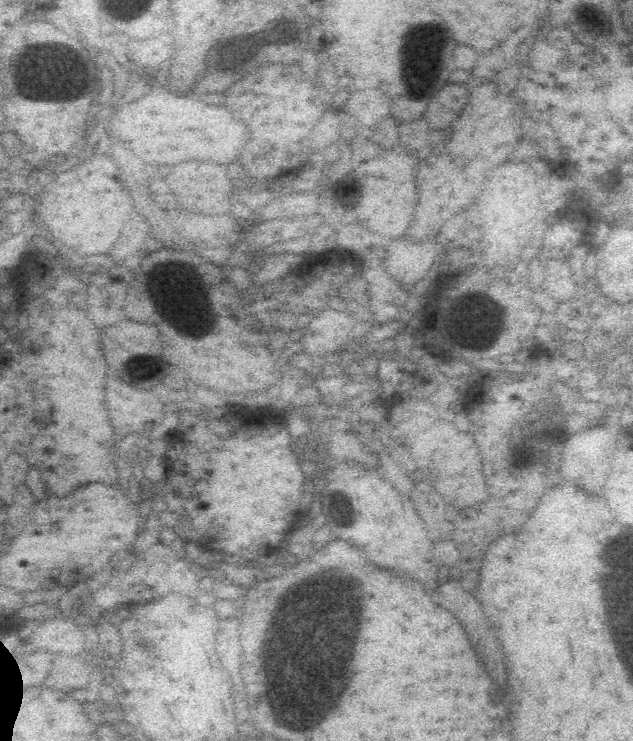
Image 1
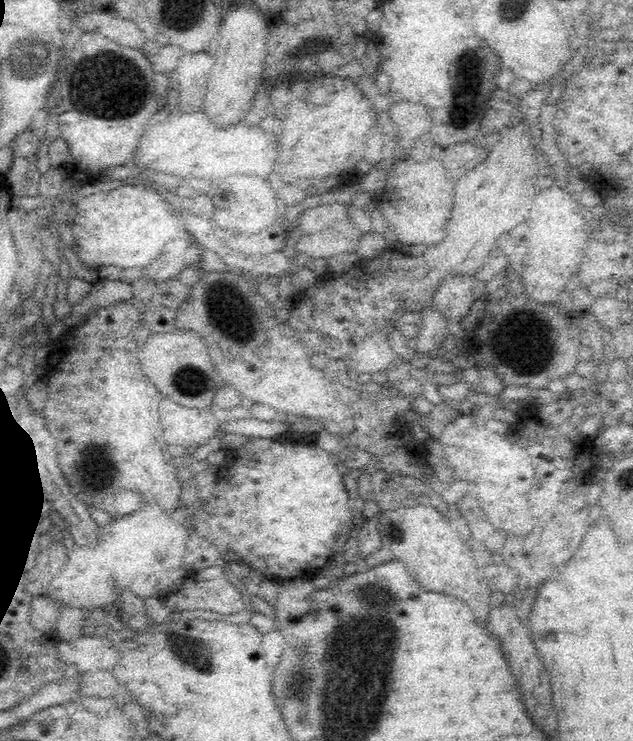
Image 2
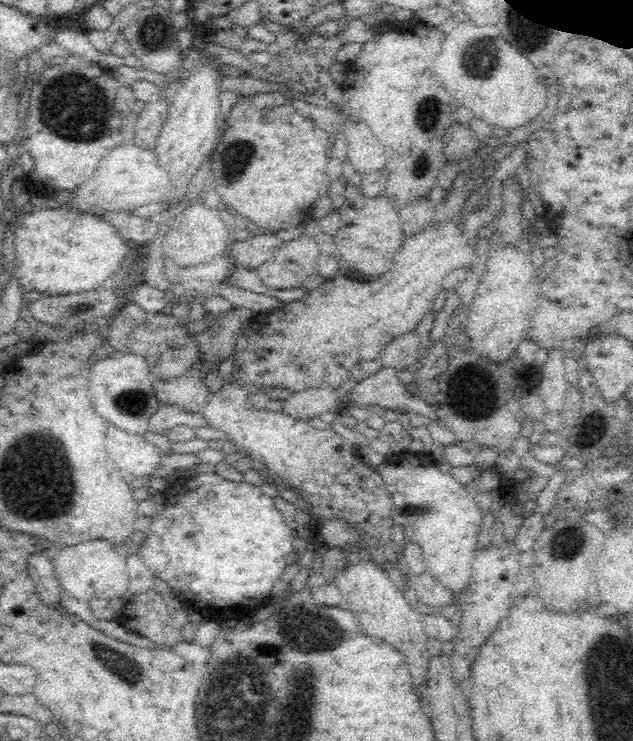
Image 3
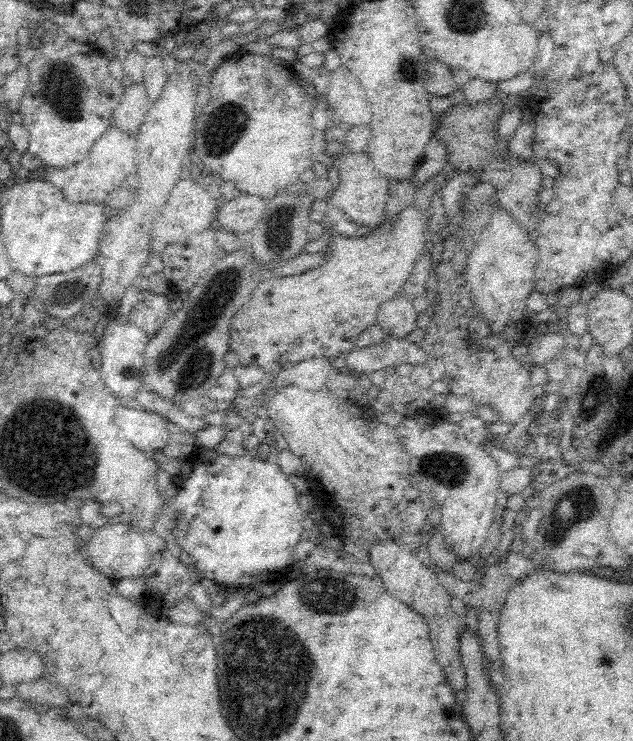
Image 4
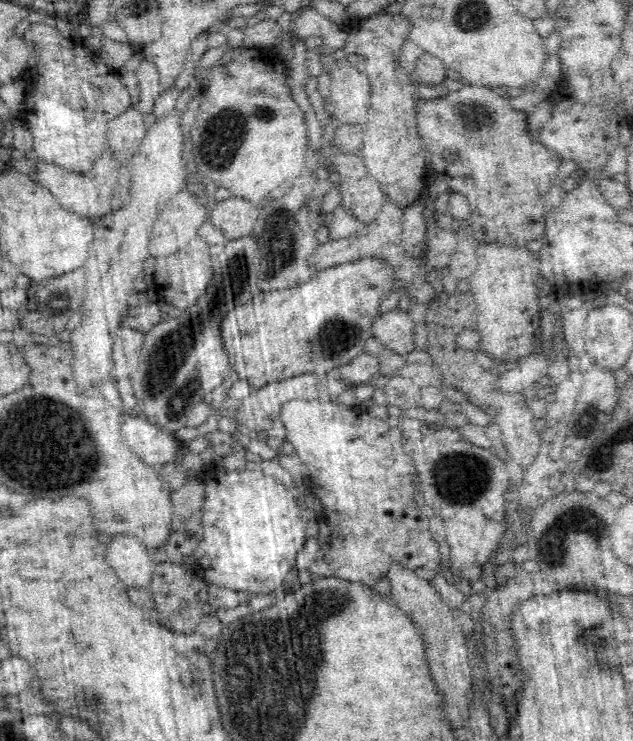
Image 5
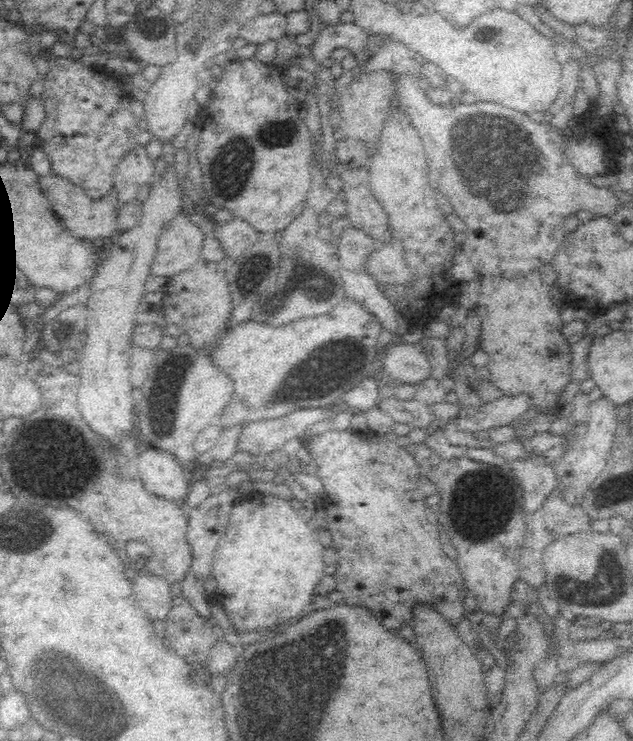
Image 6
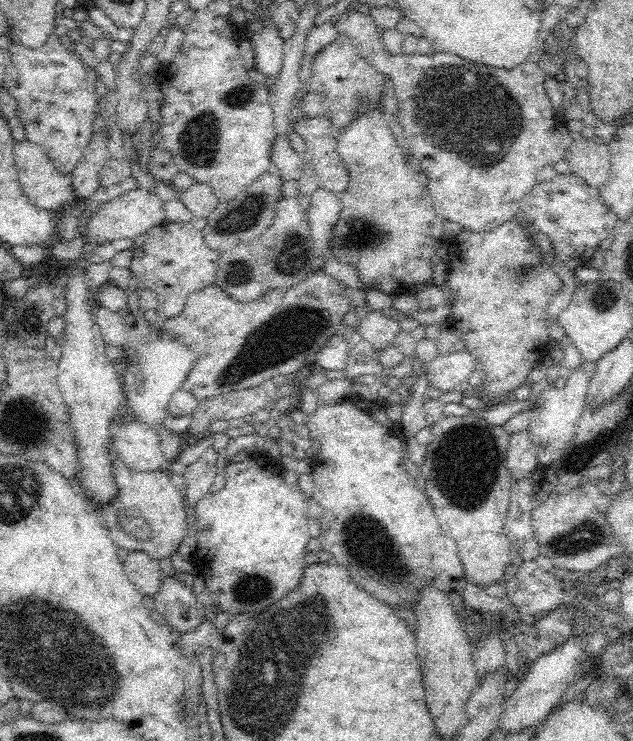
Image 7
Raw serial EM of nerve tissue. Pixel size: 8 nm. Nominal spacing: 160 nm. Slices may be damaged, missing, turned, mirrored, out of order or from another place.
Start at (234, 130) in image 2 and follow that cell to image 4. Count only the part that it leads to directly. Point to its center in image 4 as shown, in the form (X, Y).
(111, 164)

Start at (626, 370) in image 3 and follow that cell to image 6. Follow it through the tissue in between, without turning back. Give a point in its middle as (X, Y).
(619, 363)

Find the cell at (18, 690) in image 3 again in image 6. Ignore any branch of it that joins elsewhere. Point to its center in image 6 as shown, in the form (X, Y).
(13, 708)

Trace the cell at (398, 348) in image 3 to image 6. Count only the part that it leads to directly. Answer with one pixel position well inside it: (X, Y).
(407, 363)

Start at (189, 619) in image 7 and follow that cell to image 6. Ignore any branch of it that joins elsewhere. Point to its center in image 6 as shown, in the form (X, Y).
(187, 632)

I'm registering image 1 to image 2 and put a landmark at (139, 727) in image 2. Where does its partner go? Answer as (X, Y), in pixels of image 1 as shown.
(94, 718)

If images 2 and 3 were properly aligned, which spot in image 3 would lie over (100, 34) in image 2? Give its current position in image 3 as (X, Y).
(67, 51)

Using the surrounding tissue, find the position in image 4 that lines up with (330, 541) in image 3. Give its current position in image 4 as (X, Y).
(343, 498)

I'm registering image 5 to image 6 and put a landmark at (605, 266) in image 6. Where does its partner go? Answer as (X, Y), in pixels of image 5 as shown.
(594, 250)

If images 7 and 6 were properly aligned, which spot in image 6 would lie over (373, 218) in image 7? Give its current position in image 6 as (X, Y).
(401, 266)

